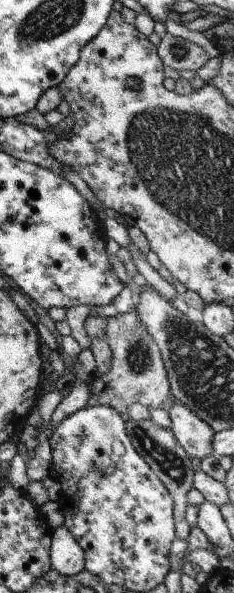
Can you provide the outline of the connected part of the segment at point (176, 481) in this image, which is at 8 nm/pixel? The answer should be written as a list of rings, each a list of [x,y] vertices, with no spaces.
[[[127,419],[124,425],[125,434],[135,452],[147,463],[153,474],[157,476],[172,496],[174,533],[177,539],[186,541],[190,526],[184,519],[184,510],[188,504],[185,497],[186,492],[192,487],[192,476],[194,475],[190,456],[176,442],[173,433],[169,429],[163,429],[153,424],[150,419],[146,421]]]

